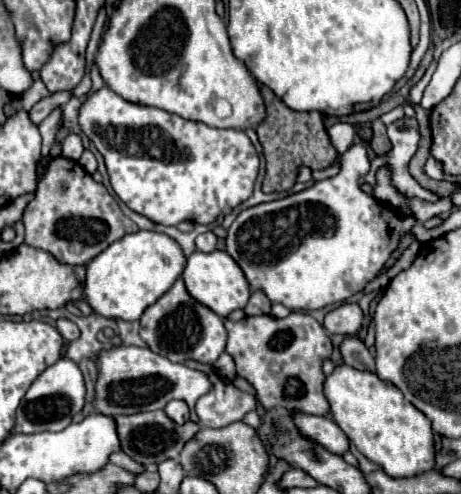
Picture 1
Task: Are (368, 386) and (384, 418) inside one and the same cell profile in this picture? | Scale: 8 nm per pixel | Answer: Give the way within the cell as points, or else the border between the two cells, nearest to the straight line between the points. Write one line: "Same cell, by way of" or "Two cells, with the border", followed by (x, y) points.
Same cell, by way of (368, 404)

